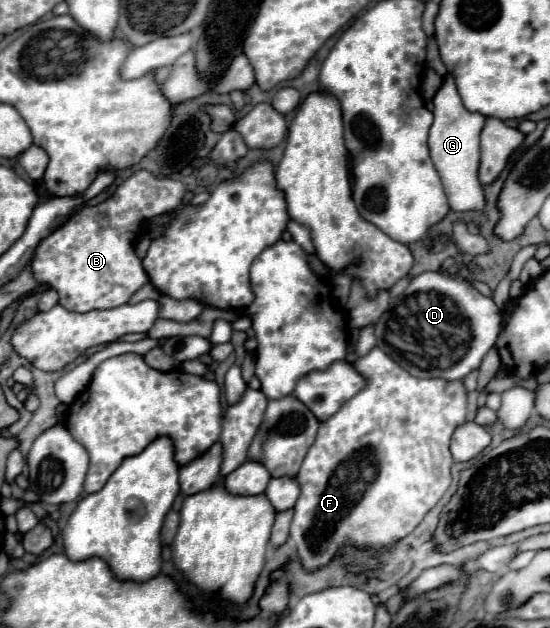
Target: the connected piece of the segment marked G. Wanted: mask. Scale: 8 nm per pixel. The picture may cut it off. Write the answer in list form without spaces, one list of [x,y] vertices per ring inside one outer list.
[[[447,75],[441,89],[433,99],[433,115],[435,121],[429,131],[429,149],[433,165],[443,181],[445,195],[449,199],[451,211],[469,213],[469,211],[483,211],[485,209],[485,193],[483,185],[479,183],[477,169],[479,169],[479,133],[485,125],[485,117],[481,113],[471,113],[463,107],[463,101],[455,89],[453,77]]]

